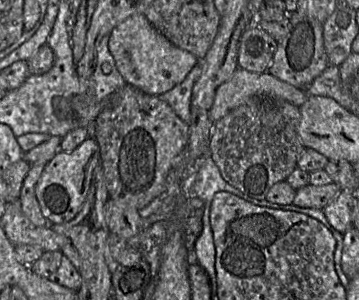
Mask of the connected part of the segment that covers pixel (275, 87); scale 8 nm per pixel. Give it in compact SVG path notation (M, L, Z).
M238 68L229 80L218 87L214 102L208 110L209 117L216 122L254 97L281 99L301 107L309 94L267 71L257 73Z

